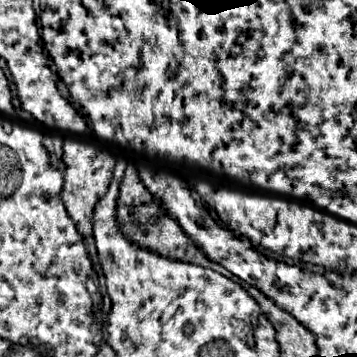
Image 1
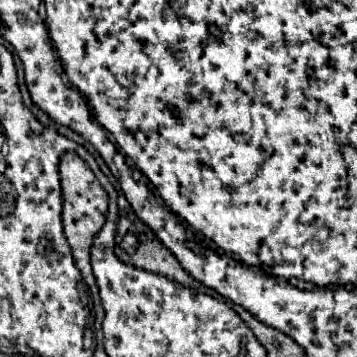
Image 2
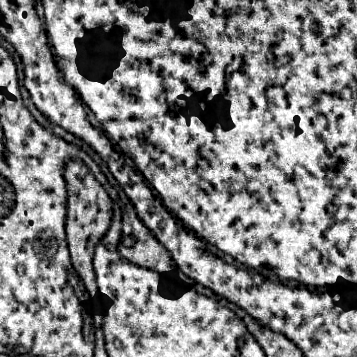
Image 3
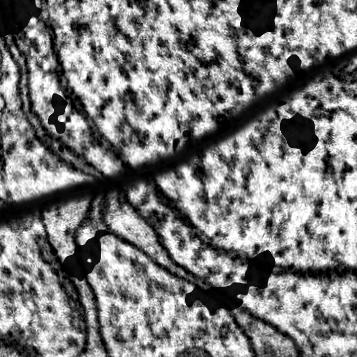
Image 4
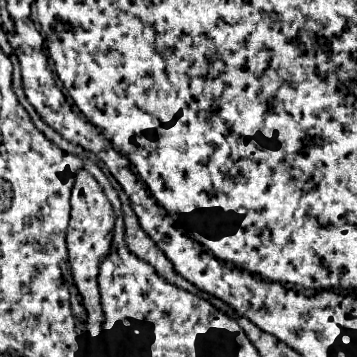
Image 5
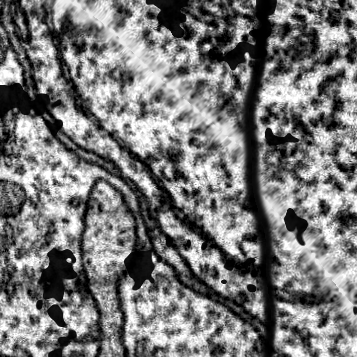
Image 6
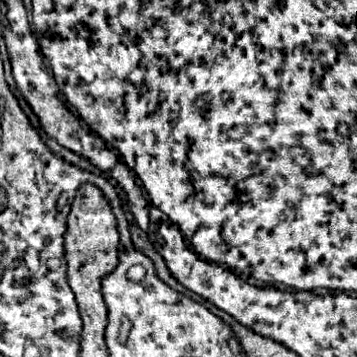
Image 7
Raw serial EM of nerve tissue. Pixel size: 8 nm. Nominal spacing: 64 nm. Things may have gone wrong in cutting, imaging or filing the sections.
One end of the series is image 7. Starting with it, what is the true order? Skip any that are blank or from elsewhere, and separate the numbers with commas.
7, 6, 5, 4, 3, 2, 1

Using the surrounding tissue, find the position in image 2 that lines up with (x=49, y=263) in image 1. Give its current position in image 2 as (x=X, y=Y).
(x=44, y=278)

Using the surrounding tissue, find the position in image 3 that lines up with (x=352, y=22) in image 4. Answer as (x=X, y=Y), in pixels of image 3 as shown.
(x=335, y=5)

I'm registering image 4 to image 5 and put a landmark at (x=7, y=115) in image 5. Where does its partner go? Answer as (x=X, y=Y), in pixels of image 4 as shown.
(x=8, y=127)

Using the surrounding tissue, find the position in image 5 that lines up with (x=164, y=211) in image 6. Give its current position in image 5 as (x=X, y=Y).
(x=143, y=207)

